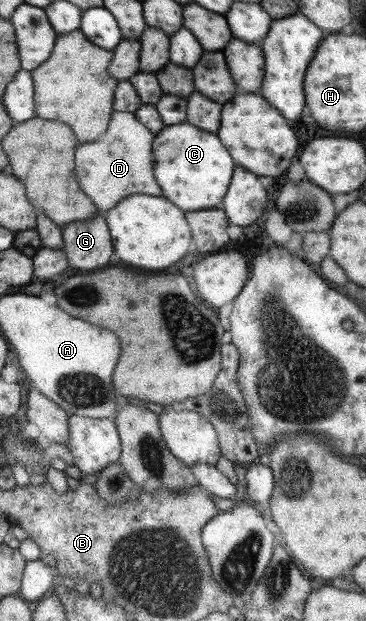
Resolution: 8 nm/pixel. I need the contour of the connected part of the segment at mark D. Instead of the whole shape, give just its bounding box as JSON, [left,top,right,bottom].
[75,111,160,210]

